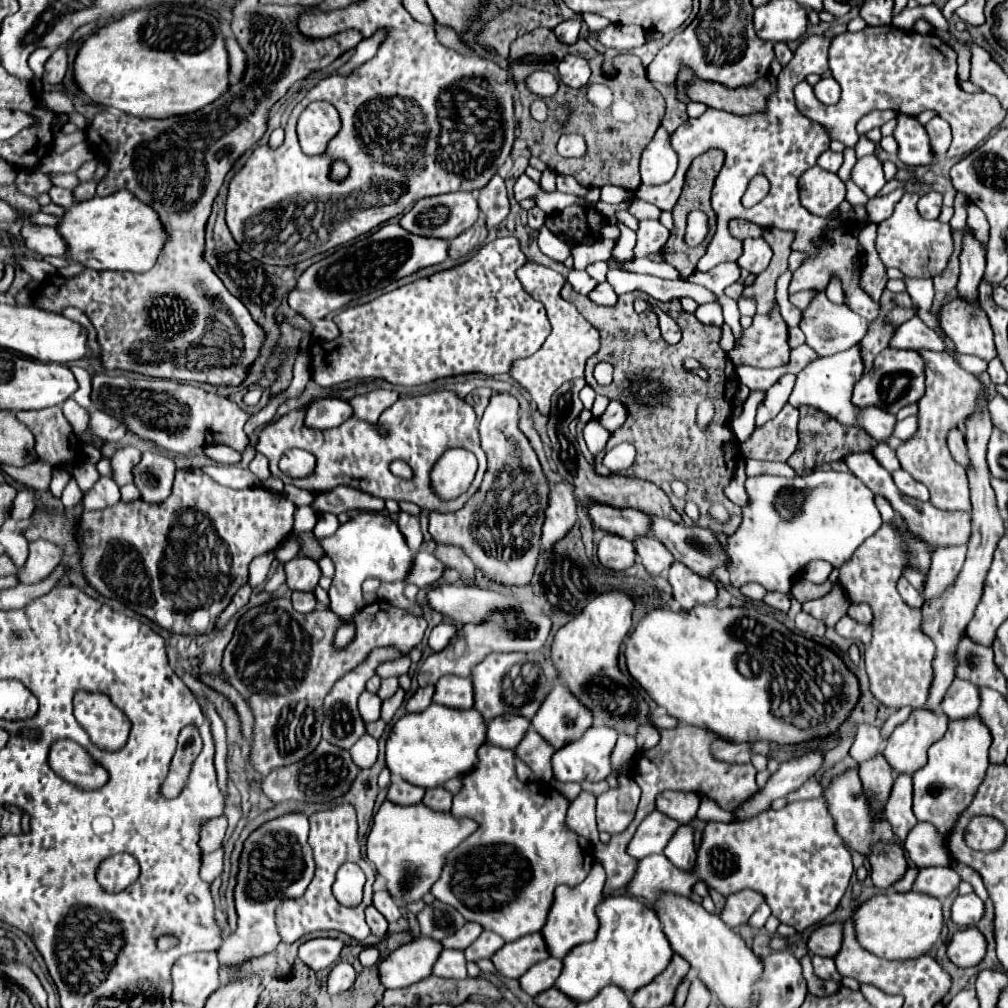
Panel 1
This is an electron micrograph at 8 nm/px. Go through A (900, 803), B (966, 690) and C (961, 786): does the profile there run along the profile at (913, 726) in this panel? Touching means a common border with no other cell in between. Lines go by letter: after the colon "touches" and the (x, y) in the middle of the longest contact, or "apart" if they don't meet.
A: touches (905, 773)
B: touches (945, 714)
C: touches (930, 746)

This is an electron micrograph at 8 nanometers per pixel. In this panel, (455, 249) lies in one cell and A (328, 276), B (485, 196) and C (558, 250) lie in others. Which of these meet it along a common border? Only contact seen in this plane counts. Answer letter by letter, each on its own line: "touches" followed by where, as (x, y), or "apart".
A: touches (447, 250)
B: touches (485, 223)
C: apart

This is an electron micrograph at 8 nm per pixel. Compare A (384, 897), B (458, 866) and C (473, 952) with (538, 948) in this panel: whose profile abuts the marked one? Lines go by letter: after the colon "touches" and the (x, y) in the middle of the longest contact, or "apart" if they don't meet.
A: apart
B: touches (523, 936)
C: touches (497, 951)

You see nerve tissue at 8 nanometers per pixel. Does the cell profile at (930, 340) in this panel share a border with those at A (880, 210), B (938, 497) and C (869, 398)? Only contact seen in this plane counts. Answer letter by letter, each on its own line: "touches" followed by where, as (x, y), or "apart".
A: apart
B: touches (931, 349)
C: touches (902, 348)

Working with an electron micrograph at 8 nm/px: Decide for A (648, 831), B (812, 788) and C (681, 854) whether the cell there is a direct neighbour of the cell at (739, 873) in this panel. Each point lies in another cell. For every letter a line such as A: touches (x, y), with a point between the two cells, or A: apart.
A: touches (650, 854)
B: touches (804, 799)
C: touches (681, 867)

